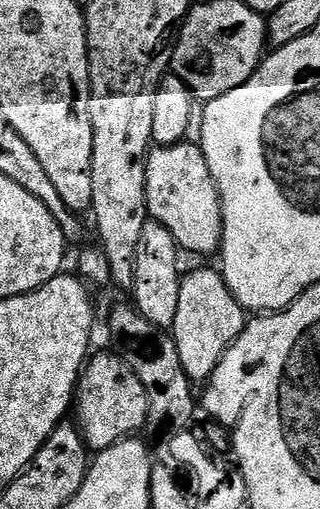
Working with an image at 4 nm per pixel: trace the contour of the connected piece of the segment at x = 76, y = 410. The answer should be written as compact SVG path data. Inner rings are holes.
M103 351L88 358L79 386L75 388L73 415L77 420L83 442L92 452L98 453L117 445L122 439L130 439L146 423L149 423L149 397L145 385L137 378L137 373L123 360L122 355ZM79 418L79 419L78 419Z

